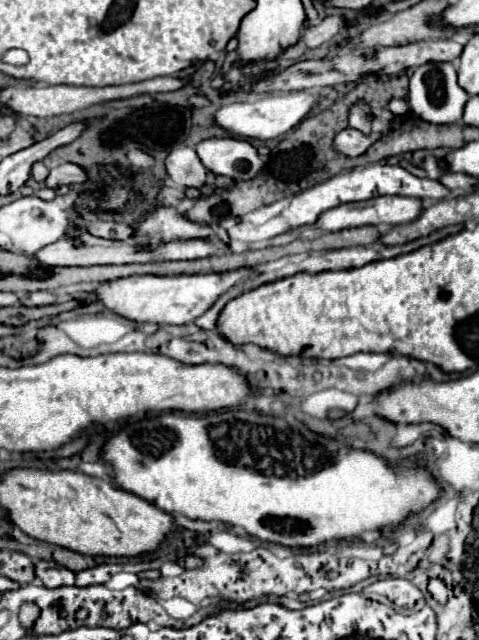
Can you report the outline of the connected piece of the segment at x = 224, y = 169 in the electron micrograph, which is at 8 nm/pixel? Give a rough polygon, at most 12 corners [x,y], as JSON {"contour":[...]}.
{"contour":[[202,141],[196,153],[208,171],[242,181],[264,167],[248,141]]}

